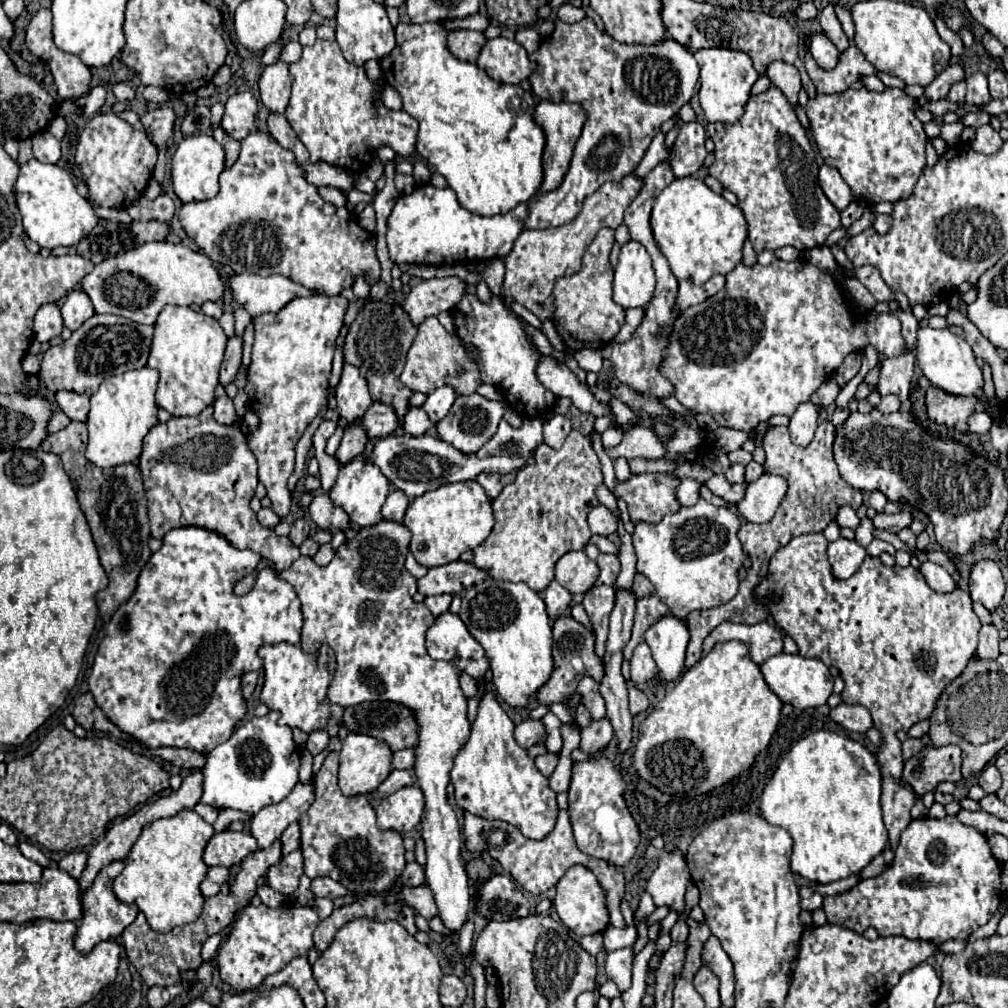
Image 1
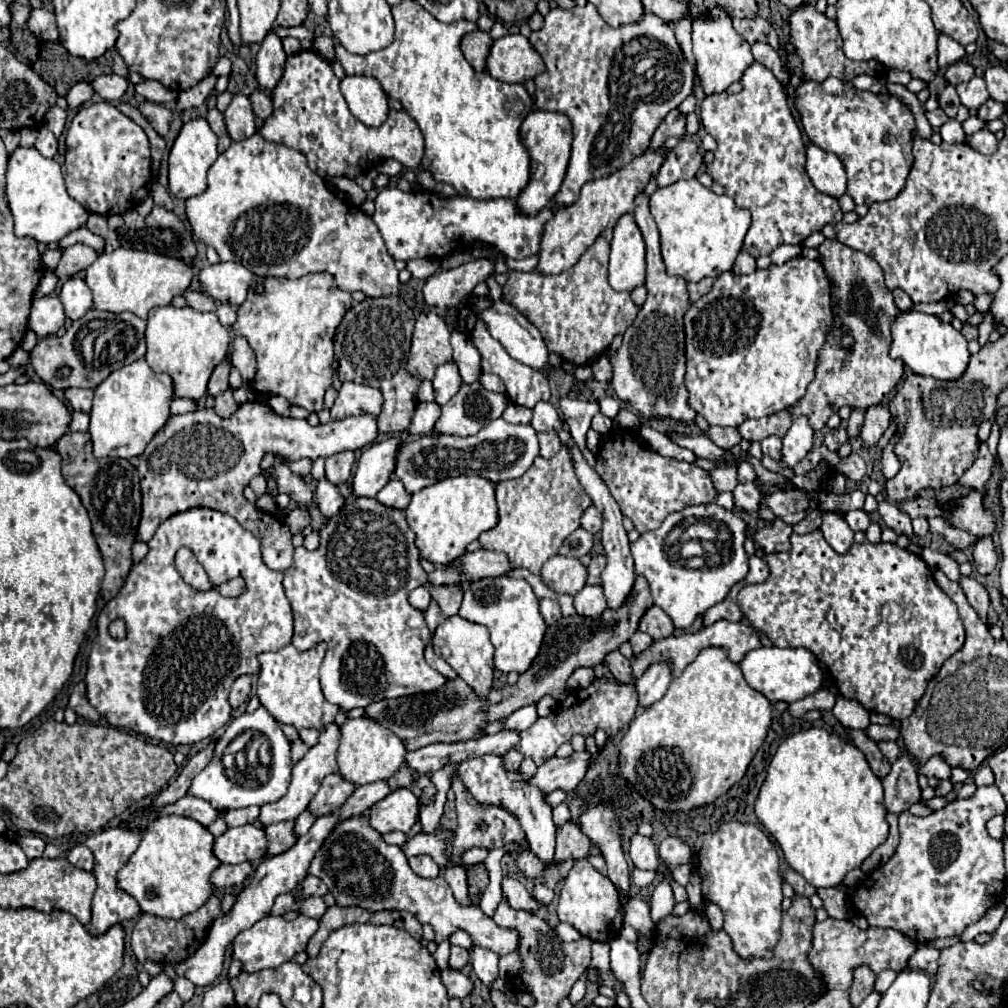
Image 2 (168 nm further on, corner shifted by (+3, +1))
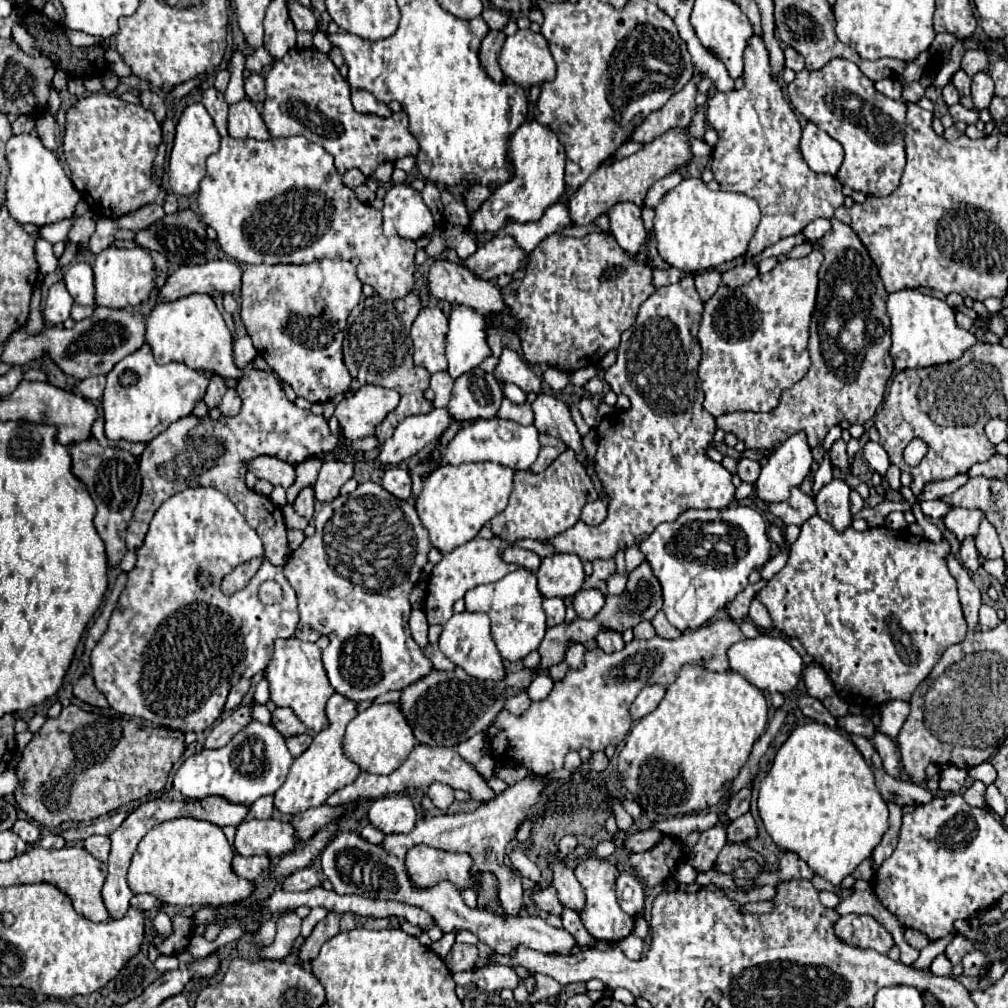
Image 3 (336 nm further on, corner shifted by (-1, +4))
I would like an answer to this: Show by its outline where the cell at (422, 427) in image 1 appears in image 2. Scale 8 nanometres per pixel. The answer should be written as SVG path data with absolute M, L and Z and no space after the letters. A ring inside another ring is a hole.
M430 402L430 404L418 404L416 412L410 422L410 434L412 436L426 436L434 432L434 424L440 418L440 406Z

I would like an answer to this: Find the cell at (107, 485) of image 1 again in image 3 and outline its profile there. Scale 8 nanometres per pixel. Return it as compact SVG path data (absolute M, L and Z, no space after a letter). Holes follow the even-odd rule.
M90 437L88 441L82 441L82 443L74 443L72 447L68 447L68 451L72 455L72 473L80 481L86 483L86 487L98 507L94 525L96 525L100 539L106 545L108 563L118 565L126 553L124 535L126 535L128 523L132 519L132 511L138 503L140 485L142 485L142 479L138 473L138 461L128 451L114 449L114 447L102 447L94 437Z

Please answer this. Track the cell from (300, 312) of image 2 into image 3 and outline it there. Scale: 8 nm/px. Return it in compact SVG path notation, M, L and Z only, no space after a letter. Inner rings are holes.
M320 259L302 265L246 265L240 299L240 315L254 347L298 397L310 403L326 403L350 387L352 375L344 365L342 343L348 313L362 299L362 283L350 261Z

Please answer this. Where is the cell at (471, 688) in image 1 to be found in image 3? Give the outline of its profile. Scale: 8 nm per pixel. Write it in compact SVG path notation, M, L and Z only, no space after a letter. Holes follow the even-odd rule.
M412 609L412 611L410 611L408 625L410 625L410 631L412 631L414 641L416 641L420 647L426 647L426 645L428 645L428 623L426 623L424 611L422 611L422 609Z

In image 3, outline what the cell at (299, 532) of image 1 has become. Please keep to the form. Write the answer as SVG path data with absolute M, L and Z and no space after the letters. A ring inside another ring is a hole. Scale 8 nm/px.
M304 487L300 491L300 495L294 501L294 509L298 515L312 519L312 515L314 515L314 489L312 487Z

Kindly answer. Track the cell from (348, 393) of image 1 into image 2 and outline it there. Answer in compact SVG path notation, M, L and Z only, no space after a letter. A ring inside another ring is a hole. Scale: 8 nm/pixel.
M342 382L338 398L330 410L332 420L342 420L346 416L360 416L360 414L378 414L382 410L382 394L376 388L356 384L356 382Z

